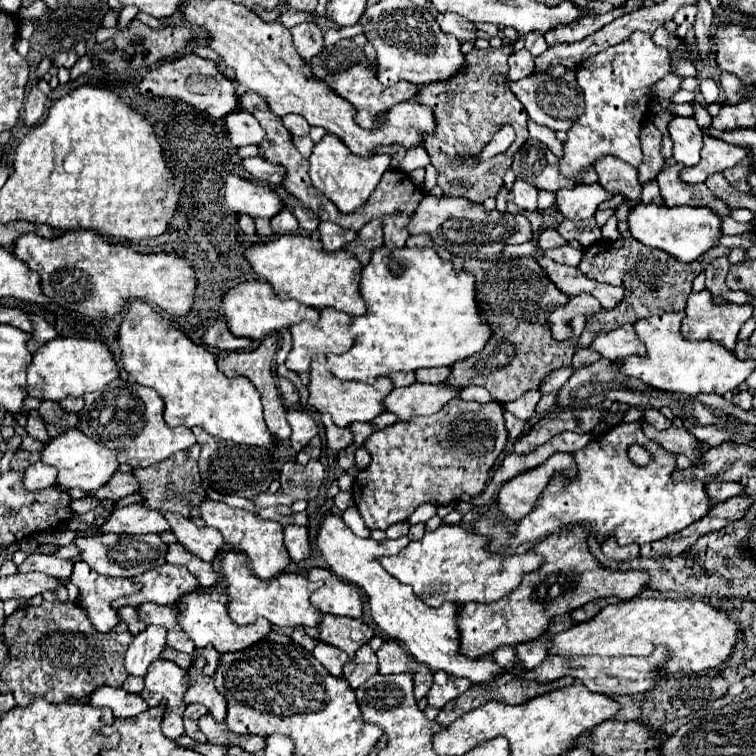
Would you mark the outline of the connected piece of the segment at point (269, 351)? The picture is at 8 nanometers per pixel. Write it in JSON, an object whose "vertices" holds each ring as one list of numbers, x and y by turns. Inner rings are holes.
{"vertices":[[269,335,269,337,265,337,261,341,261,345,255,351,233,351,233,353,227,353,225,357,219,357,217,359,217,365,219,365,219,371,223,375,227,375,227,377,243,375,243,377,247,377,257,387,257,391,261,393,261,401,263,401,263,409,265,409,265,423,267,423,269,431,277,439,289,439,291,437,291,427,289,427,289,423,285,419,283,403,279,403,279,391,277,391,277,385,275,385,273,371,271,371,275,351,277,351,277,337,275,335],[279,409,281,409,281,415,279,415]]}

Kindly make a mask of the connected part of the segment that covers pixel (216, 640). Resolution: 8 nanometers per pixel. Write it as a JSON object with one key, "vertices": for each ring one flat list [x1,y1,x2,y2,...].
{"vertices":[[209,591,209,593,187,593,177,603,177,613,179,613,177,623,181,625,181,629,185,629,185,633,195,641,199,649,213,645,215,651,219,653,233,653,257,643,261,637,265,637,271,631,271,625,265,619,257,619,253,625,235,625,227,617,227,611,225,611,227,601,229,597,225,597,223,593]]}

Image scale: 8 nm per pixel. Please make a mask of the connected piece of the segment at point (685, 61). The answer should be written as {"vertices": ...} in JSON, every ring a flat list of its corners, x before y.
{"vertices":[[683,41,671,53,671,69,673,69,675,75,681,75,681,77,687,77,687,75,697,77,697,69,695,69,695,65,689,59,689,51,687,51,687,45]]}

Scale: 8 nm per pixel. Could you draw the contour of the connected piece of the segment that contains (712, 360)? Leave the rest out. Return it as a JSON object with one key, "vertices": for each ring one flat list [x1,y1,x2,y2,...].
{"vertices":[[663,313,637,321,633,327,639,341,645,345,647,355,629,355,627,359,621,359,621,365,617,365,619,371,625,373,625,377,641,379,645,385,653,389,683,395,699,393,725,395,751,375,751,371,755,369,753,361,749,359,739,361,731,351,723,349,723,345,717,345,715,341,683,339,679,333,681,319,683,313]]}

